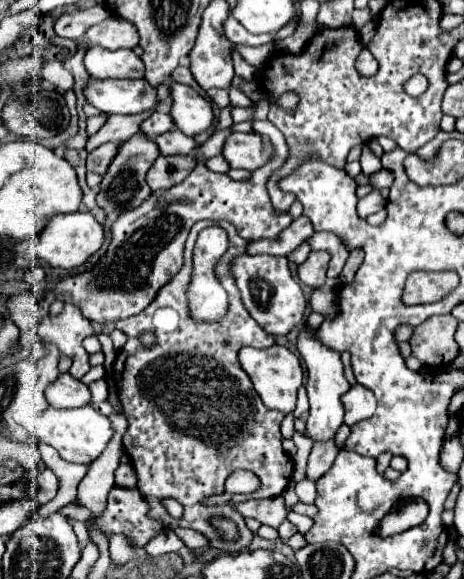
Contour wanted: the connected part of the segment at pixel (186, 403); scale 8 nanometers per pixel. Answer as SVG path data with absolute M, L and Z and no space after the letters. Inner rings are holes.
M201 220L191 228L191 234L187 238L185 244L185 262L183 268L173 276L173 280L169 280L159 292L157 298L137 316L119 320L115 326L127 334L127 342L125 346L117 352L117 364L113 368L113 378L115 378L115 386L117 386L117 396L123 404L123 414L129 422L127 432L123 436L123 448L125 454L131 458L131 464L137 472L137 488L139 492L153 504L157 506L161 498L171 496L175 500L179 500L184 506L184 514L181 520L173 520L165 510L151 510L151 516L161 520L165 526L175 528L175 526L185 526L185 528L192 528L205 535L210 546L223 550L228 553L237 553L246 549L253 537L246 524L245 519L239 514L239 519L229 519L236 523L239 539L234 542L224 541L219 532L215 530L210 523L207 523L205 512L201 514L201 510L197 508L197 504L211 496L211 494L223 494L225 492L225 480L231 476L231 472L235 470L251 470L261 486L251 492L251 494L233 494L232 502L244 502L249 498L269 498L269 496L279 496L283 494L283 490L289 484L289 478L293 474L293 460L291 456L285 454L283 446L281 446L281 432L279 432L279 424L283 420L283 416L279 412L271 412L267 410L261 400L259 400L259 446L245 446L245 440L249 438L251 430L257 424L257 406L255 406L255 398L257 392L251 386L251 380L247 376L247 372L241 368L239 364L239 350L243 346L253 346L253 348L269 348L275 344L275 338L271 334L265 334L265 330L261 330L261 326L257 326L257 322L249 316L249 312L245 310L243 302L241 302L241 294L229 274L229 254L243 254L247 242L237 234L235 226L231 222L219 222L221 228L227 230L229 234L229 250L223 254L223 278L227 278L227 284L231 284L231 296L229 296L229 312L223 320L219 322L195 322L191 320L187 306L183 302L183 292L189 284L189 276L191 276L191 252L197 240L197 234L205 228L211 226L211 220ZM159 308L171 308L177 312L179 320L175 324L173 330L159 330L153 324L153 316ZM145 330L153 330L157 336L157 346L153 348L143 348L141 342L137 340L137 336Z

